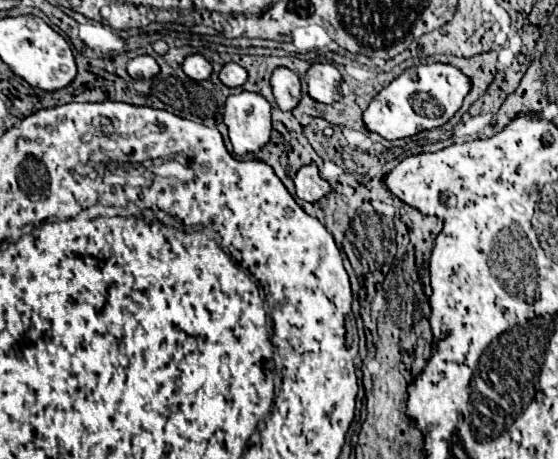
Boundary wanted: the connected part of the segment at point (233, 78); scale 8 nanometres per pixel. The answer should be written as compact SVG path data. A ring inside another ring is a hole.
M228 62L228 64L224 64L224 66L220 68L218 78L220 78L220 82L222 82L224 86L228 86L228 88L238 88L238 86L242 86L242 84L246 82L248 74L246 74L246 70L244 70L240 64Z

